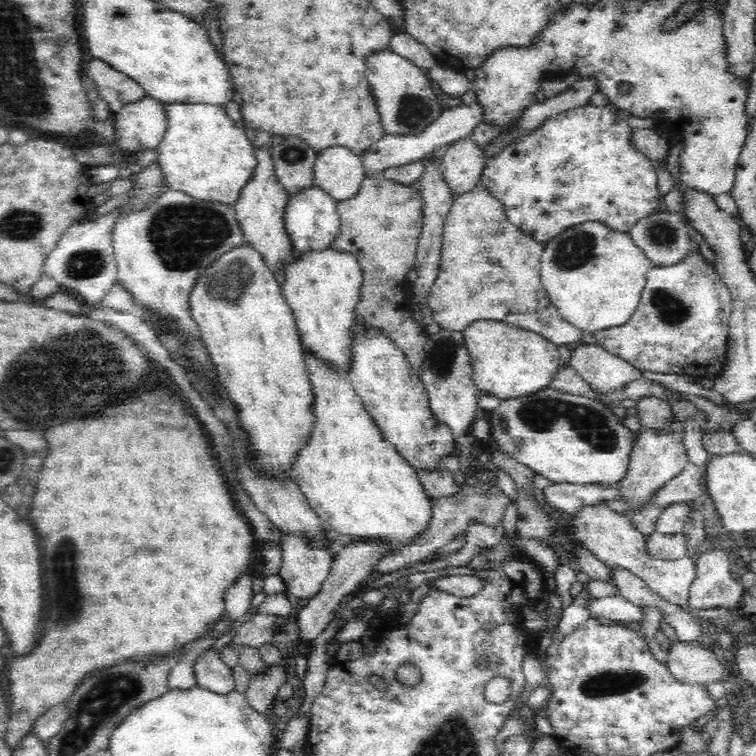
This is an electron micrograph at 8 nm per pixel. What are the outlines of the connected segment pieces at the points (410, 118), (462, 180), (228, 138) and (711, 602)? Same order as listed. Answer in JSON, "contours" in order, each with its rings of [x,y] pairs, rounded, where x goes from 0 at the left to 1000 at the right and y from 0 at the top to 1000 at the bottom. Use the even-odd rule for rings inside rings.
{"contours":[[[[513,65],[491,69],[483,78],[485,104],[511,176],[553,177],[586,149],[562,91]]],[[[618,180],[602,185],[583,210],[585,233],[601,259],[624,254],[636,239],[642,198]]],[[[214,136],[221,156],[221,171],[217,183],[205,197],[209,200],[208,216],[220,233],[220,249],[241,253],[259,263],[310,272],[317,259],[317,253],[333,235],[340,218],[337,193],[325,180],[323,171],[316,169],[302,155],[294,139]]],[[[942,725],[921,741],[921,765],[911,780],[910,799],[918,807],[937,804],[974,806],[985,778],[970,766],[970,734],[955,725]]]]}

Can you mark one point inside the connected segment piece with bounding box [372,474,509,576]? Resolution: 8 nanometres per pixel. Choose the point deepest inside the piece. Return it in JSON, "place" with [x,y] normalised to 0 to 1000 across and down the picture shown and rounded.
{"place":[598,681]}

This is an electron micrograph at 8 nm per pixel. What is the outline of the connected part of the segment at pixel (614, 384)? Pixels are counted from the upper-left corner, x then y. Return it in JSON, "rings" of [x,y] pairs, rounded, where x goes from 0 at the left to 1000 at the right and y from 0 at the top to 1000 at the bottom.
{"rings":[[[765,454],[755,459],[753,483],[778,504],[786,520],[804,522],[825,515],[849,492],[831,478],[804,466],[791,455]]]}

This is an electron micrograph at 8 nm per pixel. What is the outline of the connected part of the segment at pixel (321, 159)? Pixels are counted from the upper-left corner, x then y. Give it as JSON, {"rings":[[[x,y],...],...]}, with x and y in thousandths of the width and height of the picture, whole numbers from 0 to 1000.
{"rings":[[[458,193],[427,196],[414,220],[415,245],[444,267],[471,259],[484,237],[479,206]]]}

